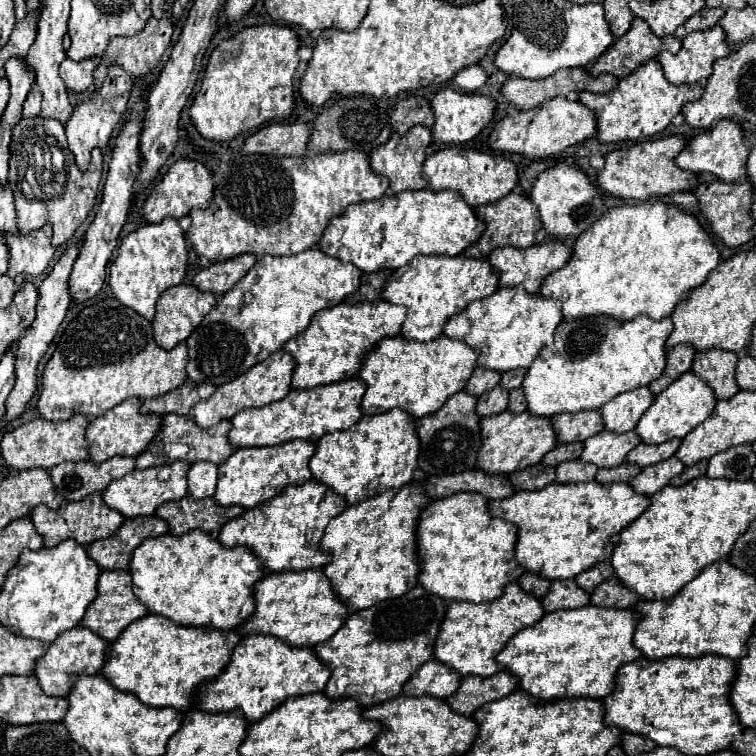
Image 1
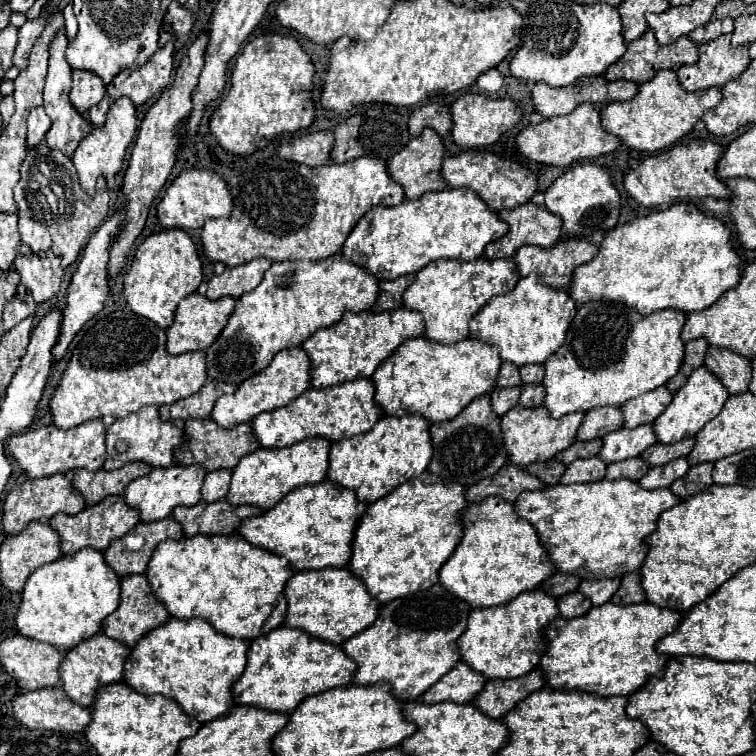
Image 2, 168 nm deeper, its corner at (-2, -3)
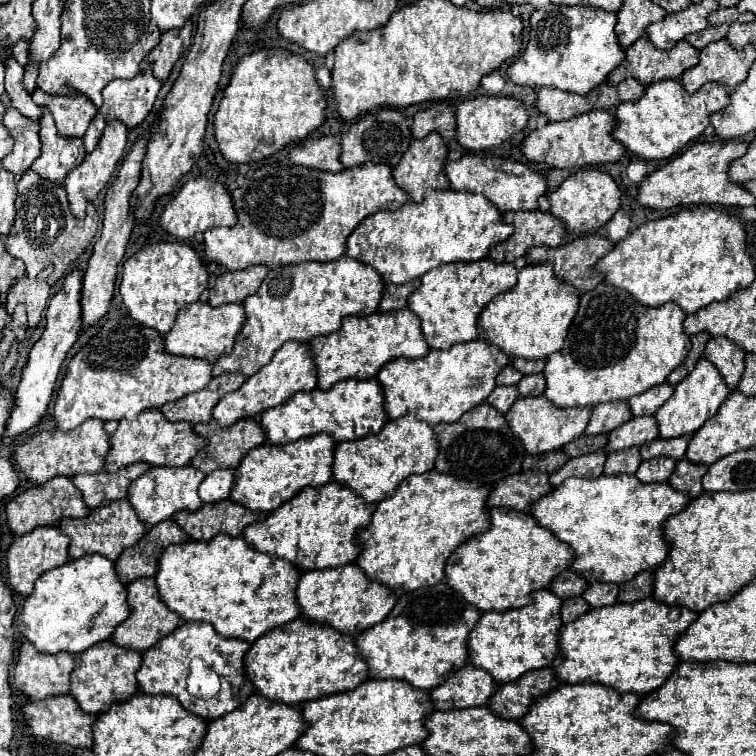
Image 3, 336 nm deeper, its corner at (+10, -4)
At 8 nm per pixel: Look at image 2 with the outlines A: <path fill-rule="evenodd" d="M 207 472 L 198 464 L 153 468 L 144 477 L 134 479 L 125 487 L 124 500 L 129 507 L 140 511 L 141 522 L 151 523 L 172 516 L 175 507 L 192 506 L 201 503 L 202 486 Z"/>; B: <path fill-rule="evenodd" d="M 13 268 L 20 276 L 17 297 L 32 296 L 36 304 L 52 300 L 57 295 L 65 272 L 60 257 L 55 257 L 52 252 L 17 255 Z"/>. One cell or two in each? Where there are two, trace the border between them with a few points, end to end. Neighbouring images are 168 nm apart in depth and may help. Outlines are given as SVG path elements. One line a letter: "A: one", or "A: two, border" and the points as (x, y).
A: one
B: one

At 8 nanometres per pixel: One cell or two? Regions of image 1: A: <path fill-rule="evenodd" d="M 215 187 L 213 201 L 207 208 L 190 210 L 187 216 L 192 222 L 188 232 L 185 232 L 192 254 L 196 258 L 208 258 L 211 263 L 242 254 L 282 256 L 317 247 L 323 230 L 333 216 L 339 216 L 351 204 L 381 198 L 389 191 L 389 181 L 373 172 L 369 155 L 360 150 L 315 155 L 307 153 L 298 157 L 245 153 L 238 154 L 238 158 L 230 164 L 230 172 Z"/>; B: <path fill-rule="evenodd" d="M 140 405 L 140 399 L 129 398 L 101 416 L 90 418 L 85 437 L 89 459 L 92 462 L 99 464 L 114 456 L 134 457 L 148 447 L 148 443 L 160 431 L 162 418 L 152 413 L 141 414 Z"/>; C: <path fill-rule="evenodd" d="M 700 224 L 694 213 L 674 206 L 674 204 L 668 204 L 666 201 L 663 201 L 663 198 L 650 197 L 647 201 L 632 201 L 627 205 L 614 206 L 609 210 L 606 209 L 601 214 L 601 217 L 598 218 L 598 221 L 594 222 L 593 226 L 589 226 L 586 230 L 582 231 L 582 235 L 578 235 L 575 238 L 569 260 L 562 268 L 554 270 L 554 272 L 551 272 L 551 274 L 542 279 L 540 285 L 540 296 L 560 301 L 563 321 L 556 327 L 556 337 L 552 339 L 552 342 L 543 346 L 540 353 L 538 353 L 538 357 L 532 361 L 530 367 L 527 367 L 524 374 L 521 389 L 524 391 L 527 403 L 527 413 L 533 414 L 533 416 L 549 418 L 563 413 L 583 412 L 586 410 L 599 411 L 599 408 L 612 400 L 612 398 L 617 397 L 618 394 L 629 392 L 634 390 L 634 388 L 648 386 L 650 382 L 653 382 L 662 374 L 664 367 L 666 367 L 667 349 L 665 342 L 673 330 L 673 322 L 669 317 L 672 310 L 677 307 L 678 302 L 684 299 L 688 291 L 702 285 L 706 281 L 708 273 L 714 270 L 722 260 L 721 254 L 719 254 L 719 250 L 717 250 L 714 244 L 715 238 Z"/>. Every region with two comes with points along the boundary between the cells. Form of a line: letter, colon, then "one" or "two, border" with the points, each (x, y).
A: one
B: one
C: two, border (668, 317), (658, 319), (637, 315), (621, 321), (596, 314), (563, 321)

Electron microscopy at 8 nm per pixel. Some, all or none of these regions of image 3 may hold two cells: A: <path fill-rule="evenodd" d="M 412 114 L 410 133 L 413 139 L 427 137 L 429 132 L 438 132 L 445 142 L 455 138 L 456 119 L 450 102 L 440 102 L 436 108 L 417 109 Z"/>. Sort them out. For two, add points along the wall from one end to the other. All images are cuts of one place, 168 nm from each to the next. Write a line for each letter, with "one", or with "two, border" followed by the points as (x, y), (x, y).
A: one

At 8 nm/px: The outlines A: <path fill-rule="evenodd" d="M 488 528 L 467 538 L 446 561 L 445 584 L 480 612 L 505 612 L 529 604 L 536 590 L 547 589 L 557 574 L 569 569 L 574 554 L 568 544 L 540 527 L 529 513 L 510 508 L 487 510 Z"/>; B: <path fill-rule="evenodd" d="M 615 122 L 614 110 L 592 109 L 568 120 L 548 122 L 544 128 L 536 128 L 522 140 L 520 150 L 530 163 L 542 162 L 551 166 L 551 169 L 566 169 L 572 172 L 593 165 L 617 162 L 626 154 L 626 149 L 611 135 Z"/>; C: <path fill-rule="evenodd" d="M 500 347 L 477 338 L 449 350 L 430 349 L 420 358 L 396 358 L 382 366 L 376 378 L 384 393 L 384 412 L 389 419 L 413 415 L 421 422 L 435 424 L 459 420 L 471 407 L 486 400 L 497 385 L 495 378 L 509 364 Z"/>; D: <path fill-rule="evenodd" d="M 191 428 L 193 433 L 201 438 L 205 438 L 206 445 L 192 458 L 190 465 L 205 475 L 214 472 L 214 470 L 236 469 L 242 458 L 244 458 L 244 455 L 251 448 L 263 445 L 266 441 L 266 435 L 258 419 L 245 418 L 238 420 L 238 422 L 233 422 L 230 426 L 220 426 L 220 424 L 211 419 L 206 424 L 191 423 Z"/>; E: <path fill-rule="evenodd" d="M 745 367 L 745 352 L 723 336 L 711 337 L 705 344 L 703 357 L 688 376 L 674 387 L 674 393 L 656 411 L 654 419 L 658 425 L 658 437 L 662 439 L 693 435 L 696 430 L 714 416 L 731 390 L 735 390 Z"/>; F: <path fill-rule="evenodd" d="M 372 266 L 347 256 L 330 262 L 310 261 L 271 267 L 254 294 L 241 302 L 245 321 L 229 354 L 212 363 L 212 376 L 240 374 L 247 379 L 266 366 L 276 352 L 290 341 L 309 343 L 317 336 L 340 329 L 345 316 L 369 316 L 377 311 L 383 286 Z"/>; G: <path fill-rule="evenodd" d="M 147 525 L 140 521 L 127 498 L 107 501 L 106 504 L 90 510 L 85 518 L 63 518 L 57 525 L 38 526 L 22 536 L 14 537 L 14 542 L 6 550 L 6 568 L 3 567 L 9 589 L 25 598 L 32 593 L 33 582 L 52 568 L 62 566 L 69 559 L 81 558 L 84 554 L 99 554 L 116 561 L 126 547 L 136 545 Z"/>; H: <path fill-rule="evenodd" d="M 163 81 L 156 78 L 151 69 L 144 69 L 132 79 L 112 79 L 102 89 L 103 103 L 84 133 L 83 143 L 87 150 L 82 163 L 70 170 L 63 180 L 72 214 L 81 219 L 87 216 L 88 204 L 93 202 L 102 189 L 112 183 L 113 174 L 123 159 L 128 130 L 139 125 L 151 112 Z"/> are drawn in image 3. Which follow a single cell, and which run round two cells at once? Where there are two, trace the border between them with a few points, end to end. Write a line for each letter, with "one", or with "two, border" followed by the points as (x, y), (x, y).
A: one
B: one
C: one
D: one
E: two, border (703, 357), (717, 370), (723, 382), (730, 390)
F: one
G: two, border (57, 525), (68, 537), (67, 556), (69, 558)
H: two, border (129, 128), (119, 119), (110, 121), (101, 131), (95, 146), (87, 153)

